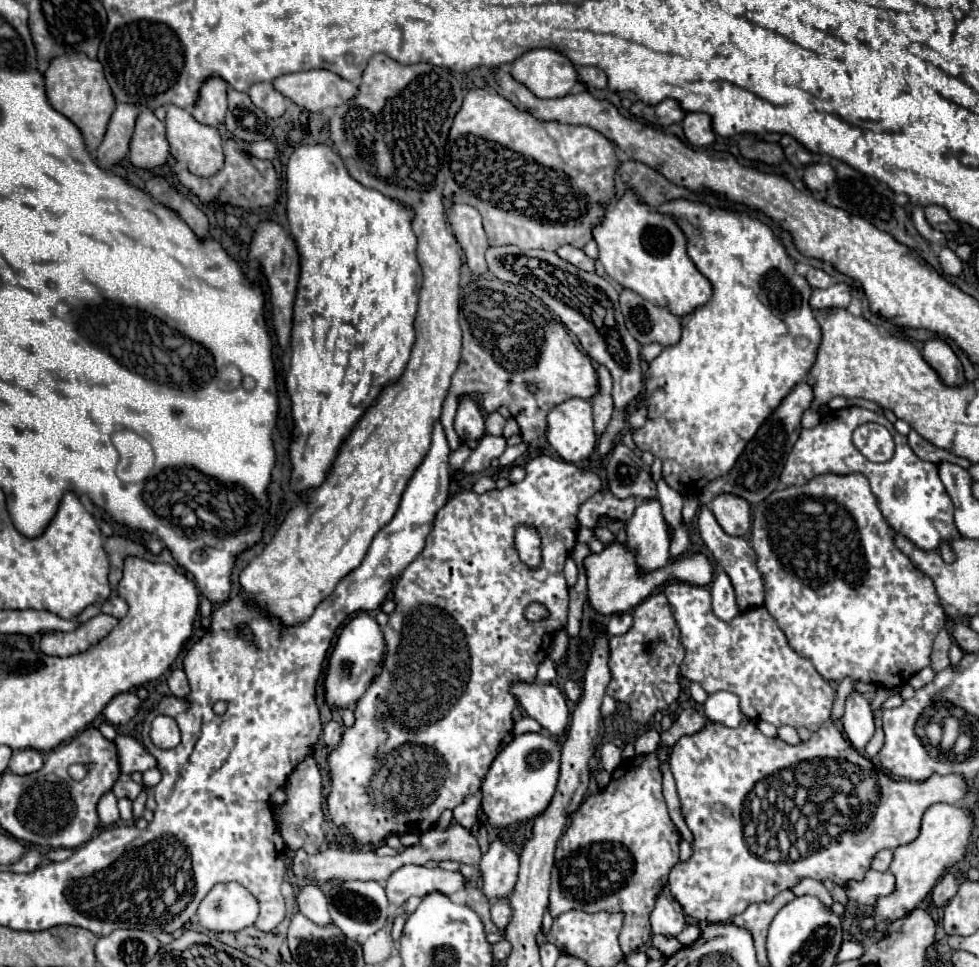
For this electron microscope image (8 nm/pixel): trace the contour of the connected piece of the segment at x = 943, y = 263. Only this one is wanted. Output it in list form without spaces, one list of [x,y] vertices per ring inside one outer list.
[[[942,247],[940,255],[938,255],[938,261],[940,261],[940,267],[942,267],[944,273],[954,275],[954,277],[962,273],[962,261],[958,259],[958,255],[956,255],[952,249]]]

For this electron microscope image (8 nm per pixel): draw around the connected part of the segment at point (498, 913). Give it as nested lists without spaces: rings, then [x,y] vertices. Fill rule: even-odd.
[[[498,899],[492,903],[492,923],[498,929],[506,929],[506,925],[510,923],[512,911],[510,911],[510,903],[508,899]]]

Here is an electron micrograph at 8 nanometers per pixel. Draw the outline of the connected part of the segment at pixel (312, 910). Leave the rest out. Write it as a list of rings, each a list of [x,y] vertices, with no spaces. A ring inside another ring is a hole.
[[[310,883],[310,885],[302,887],[296,901],[298,901],[300,911],[308,919],[312,919],[316,925],[330,925],[332,923],[330,913],[328,913],[328,899],[318,885]]]

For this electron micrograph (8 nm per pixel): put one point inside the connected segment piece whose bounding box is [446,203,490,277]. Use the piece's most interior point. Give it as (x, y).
(466, 222)

